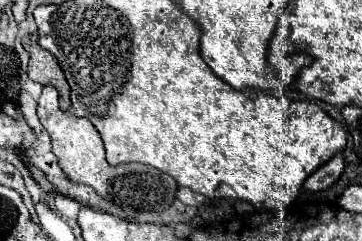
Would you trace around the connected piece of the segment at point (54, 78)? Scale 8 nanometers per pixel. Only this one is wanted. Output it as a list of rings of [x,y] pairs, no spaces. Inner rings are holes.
[[[36,35],[26,37],[26,41],[22,39],[22,45],[26,47],[26,51],[30,53],[30,67],[28,67],[28,77],[40,85],[52,85],[60,91],[60,109],[68,111],[70,109],[70,87],[64,79],[64,73],[58,65],[58,61],[44,51],[38,41]]]

